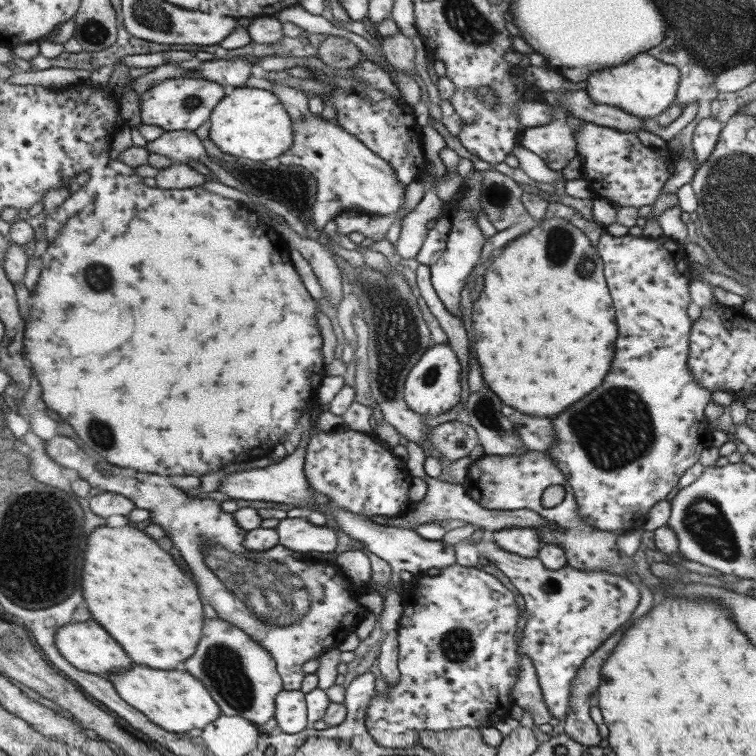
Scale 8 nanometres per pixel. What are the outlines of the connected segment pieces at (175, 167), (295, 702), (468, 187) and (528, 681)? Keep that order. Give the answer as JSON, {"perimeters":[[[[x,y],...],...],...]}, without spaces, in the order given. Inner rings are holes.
{"perimeters":[[[[175,162],[168,168],[158,169],[155,179],[160,189],[188,189],[200,187],[206,182],[204,176],[203,172],[190,168],[186,163]]],[[[283,690],[275,700],[274,719],[282,733],[296,734],[311,726],[307,720],[307,703],[304,692]]],[[[474,168],[471,176],[472,179],[469,183],[463,182],[462,188],[458,192],[459,199],[448,198],[445,201],[444,213],[436,219],[436,226],[428,230],[424,245],[415,259],[419,264],[425,264],[430,268],[432,285],[445,305],[446,311],[451,315],[458,315],[461,312],[461,292],[466,286],[466,278],[478,264],[484,244],[487,242],[469,212],[470,210],[476,213],[481,211],[479,191],[483,172]]],[[[525,655],[521,661],[521,676],[513,691],[515,704],[530,712],[536,726],[549,724],[553,714],[544,701],[542,690],[537,680],[537,673],[531,659]]]]}

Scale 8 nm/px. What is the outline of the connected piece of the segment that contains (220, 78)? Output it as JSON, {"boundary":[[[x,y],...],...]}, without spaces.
{"boundary":[[[234,57],[233,59],[218,59],[204,61],[202,65],[192,69],[188,78],[212,80],[218,84],[226,84],[233,88],[242,87],[251,77],[251,69],[254,65],[246,59]]]}

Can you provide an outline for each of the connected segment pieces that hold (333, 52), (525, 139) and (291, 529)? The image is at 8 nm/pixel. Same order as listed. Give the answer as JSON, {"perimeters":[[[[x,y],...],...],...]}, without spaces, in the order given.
{"perimeters":[[[[329,35],[326,40],[322,41],[316,56],[333,68],[344,67],[348,69],[364,60],[364,55],[356,47],[356,44],[345,37],[333,35]]],[[[557,113],[544,126],[524,127],[517,145],[537,154],[552,170],[561,171],[579,154],[572,130],[564,113]]],[[[283,518],[276,526],[279,544],[294,552],[332,552],[338,535],[332,528],[317,526],[305,518]]]]}

